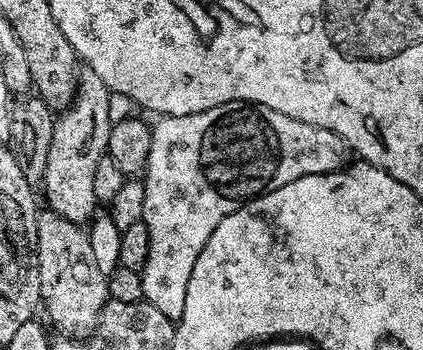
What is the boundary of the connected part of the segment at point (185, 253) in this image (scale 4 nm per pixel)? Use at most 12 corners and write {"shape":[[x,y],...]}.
{"shape":[[237,100],[151,130],[143,300],[185,314],[221,218],[348,167],[333,130]]}

